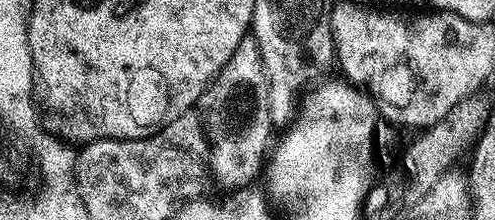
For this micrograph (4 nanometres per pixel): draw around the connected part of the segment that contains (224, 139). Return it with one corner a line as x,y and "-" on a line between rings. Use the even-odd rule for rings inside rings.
254,35
244,36
241,42
237,42
237,50
233,50
233,58
221,66
221,70
216,72
211,79
207,89
203,91
201,97
201,116
205,123
205,129
212,141
219,140
219,149
214,149
209,160
209,168
223,184
233,184
231,186
247,186
259,172
259,167
264,167
263,151
267,148
267,139
271,136
273,125
271,122
271,87
267,85
267,71
263,55
259,49
259,44

